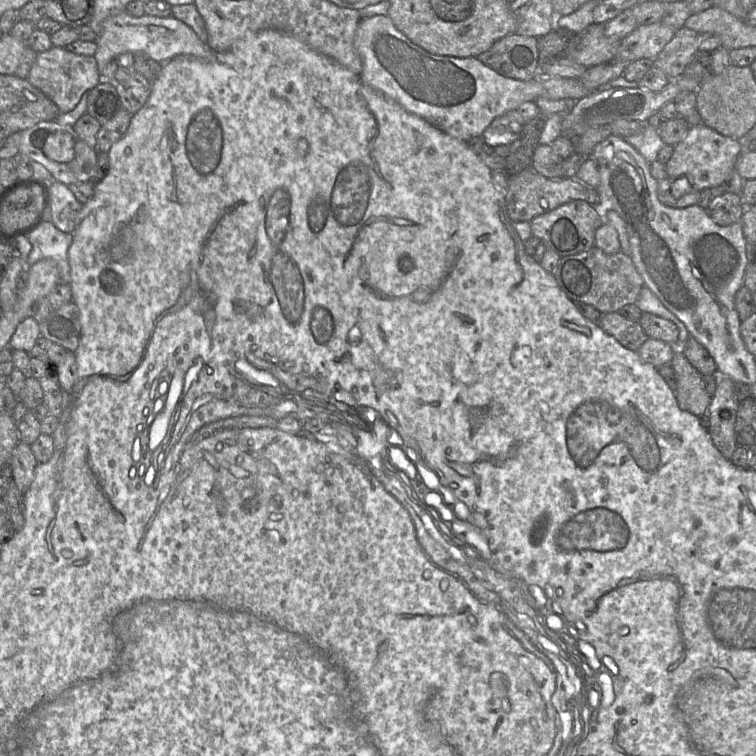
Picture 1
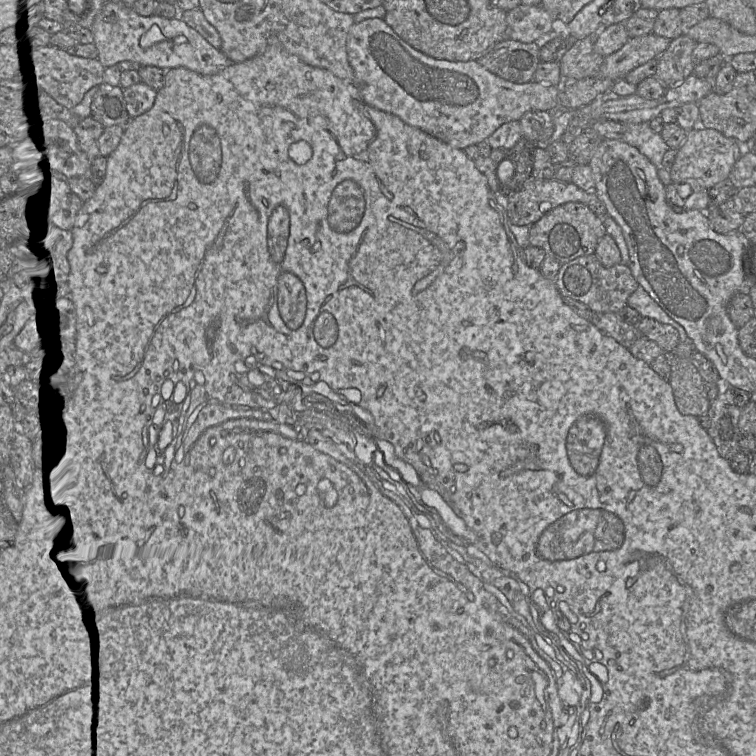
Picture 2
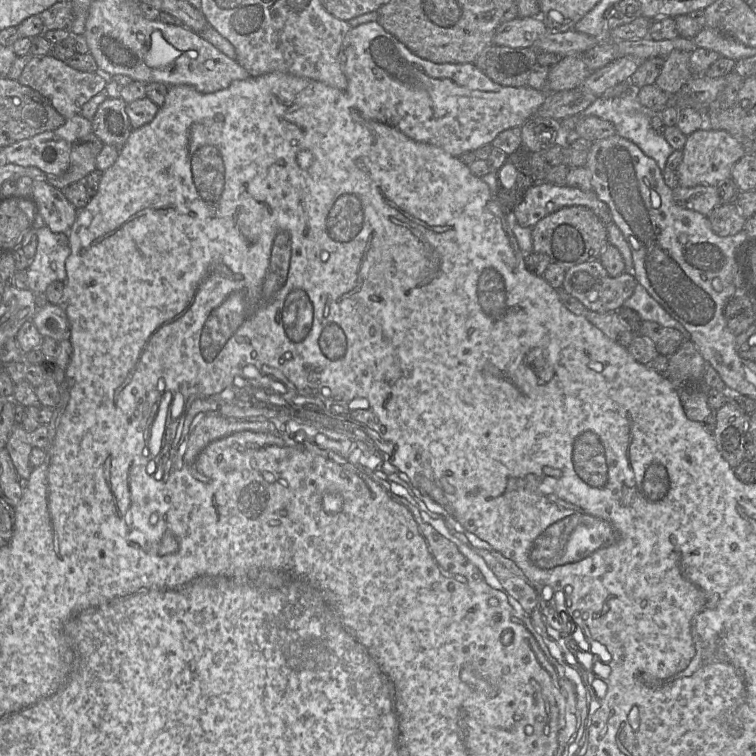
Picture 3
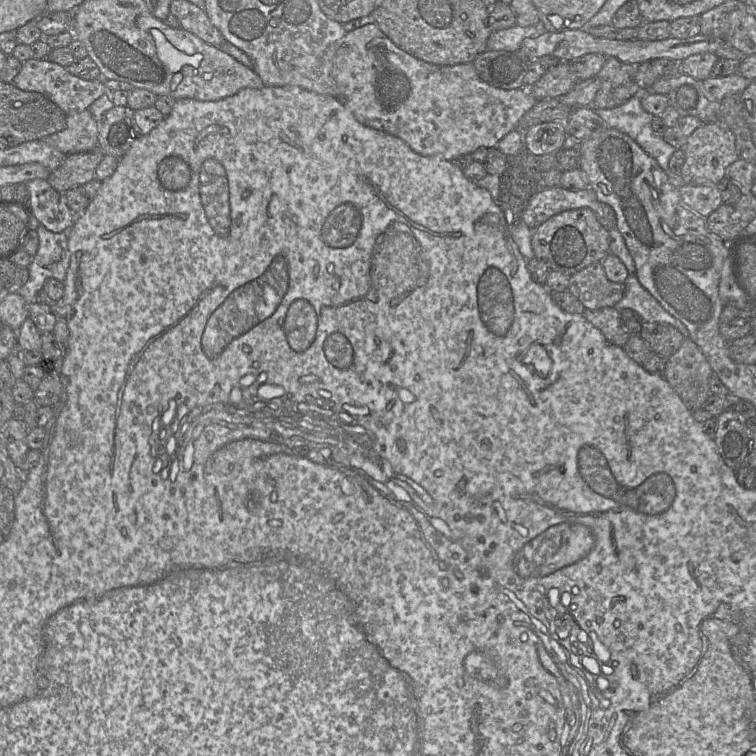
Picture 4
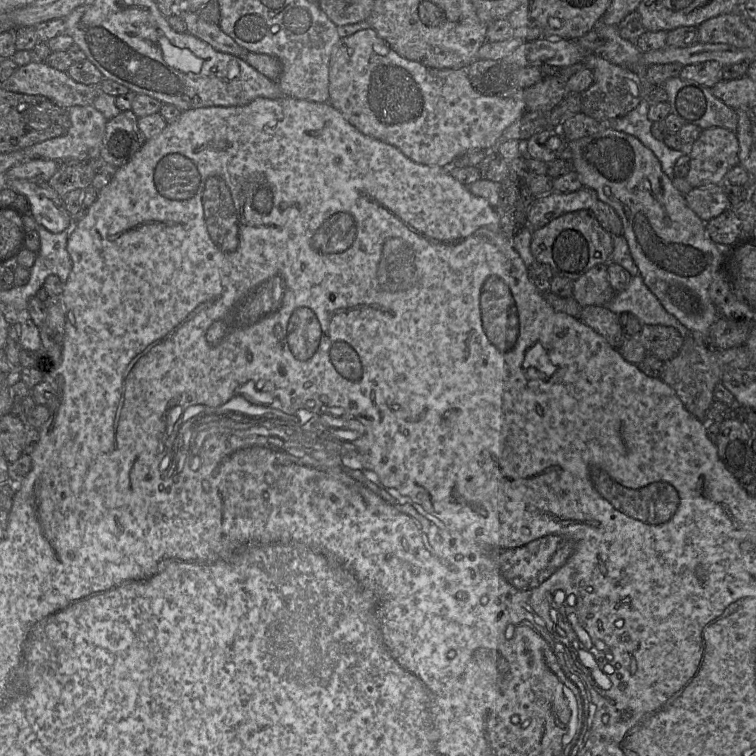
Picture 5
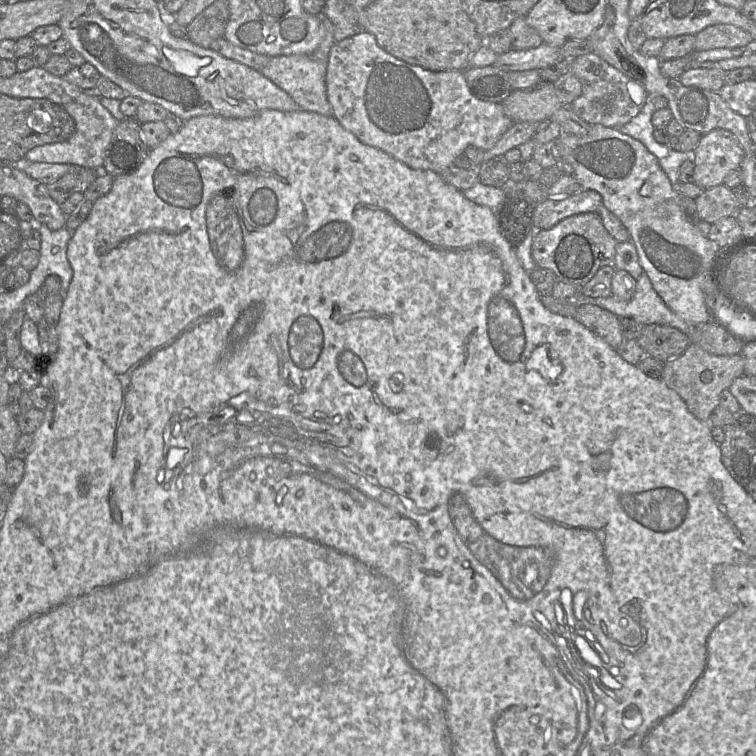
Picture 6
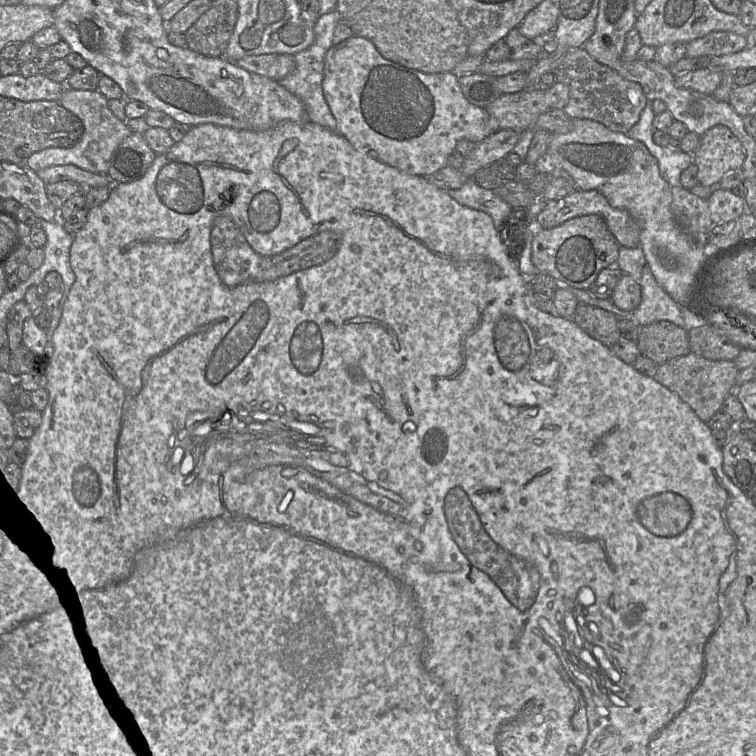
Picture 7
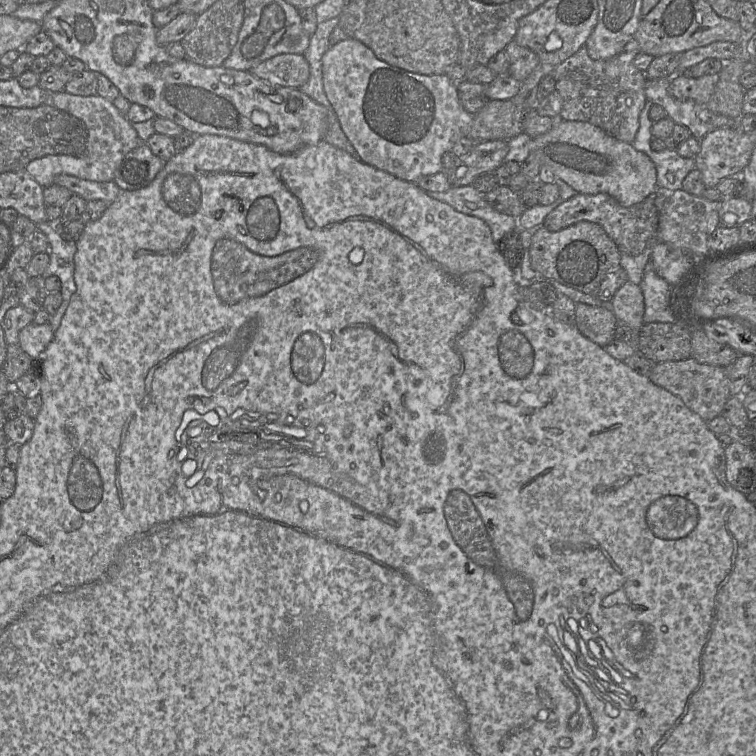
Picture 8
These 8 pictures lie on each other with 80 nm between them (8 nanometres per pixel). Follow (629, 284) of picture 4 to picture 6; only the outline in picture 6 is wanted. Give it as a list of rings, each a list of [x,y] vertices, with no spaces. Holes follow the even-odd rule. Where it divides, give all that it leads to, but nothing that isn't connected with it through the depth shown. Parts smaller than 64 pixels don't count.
[[[645,272],[637,280],[636,291],[629,301],[621,301],[614,296],[607,298],[582,296],[582,299],[585,303],[597,305],[619,318],[632,318],[643,325],[668,325],[691,338],[691,327],[666,306]]]

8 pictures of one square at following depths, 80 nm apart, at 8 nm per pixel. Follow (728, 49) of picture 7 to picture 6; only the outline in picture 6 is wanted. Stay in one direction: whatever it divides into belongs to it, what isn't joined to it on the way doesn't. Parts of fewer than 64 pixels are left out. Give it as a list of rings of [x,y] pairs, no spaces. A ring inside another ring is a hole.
[[[731,24],[710,25],[695,35],[694,50],[743,47],[752,41],[749,33]]]

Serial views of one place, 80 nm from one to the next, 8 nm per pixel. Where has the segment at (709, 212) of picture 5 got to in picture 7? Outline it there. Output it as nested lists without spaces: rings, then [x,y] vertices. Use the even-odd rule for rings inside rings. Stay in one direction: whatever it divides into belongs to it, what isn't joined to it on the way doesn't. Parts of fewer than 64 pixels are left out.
[[[716,187],[707,199],[713,223],[720,224],[733,220],[746,212],[745,200],[735,195],[731,190]]]

